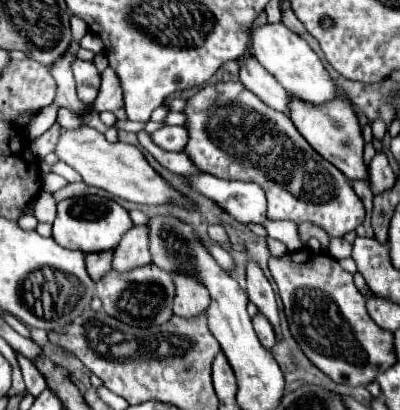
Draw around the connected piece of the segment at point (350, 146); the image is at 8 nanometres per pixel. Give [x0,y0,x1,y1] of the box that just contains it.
[290,98,368,180]

